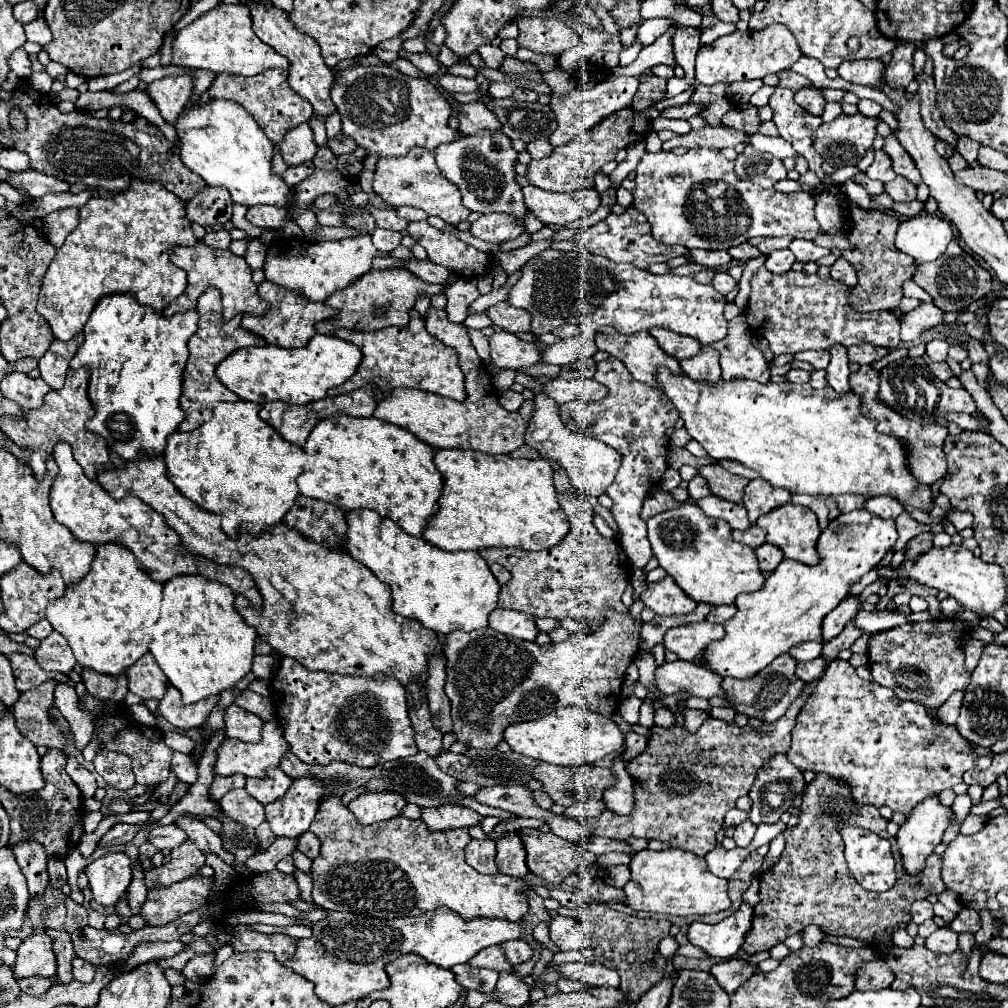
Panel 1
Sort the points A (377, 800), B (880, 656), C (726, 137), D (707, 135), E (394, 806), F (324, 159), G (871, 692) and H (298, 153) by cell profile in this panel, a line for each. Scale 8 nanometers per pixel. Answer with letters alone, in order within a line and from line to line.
A E
B
C D
F
G
H

